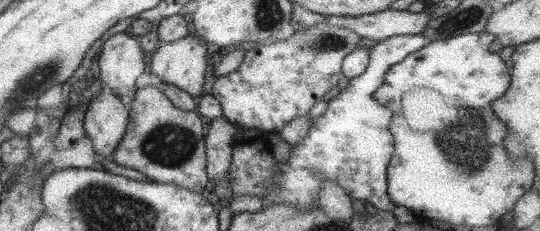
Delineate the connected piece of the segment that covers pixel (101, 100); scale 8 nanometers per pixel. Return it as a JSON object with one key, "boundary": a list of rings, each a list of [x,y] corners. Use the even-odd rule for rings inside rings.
{"boundary":[[[110,93],[96,94],[91,98],[84,117],[83,129],[85,135],[91,140],[92,149],[99,154],[99,156],[103,156],[103,158],[110,160],[115,146],[119,144],[119,140],[121,140],[123,134],[125,134],[128,122],[127,103]]]}

